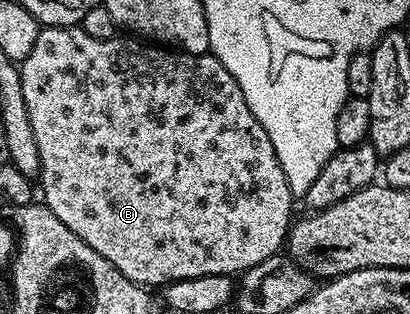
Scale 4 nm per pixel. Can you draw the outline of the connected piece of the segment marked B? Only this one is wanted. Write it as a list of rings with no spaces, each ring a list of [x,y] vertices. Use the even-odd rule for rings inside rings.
[[[45,27],[42,28],[39,39],[35,39],[31,55],[20,62],[23,98],[35,143],[39,147],[39,193],[40,196],[41,193],[45,196],[42,197],[43,204],[68,229],[75,231],[75,235],[83,239],[88,247],[93,247],[123,276],[139,286],[164,287],[170,281],[179,279],[234,271],[233,269],[244,271],[255,267],[255,263],[263,263],[263,259],[278,256],[289,235],[289,212],[293,209],[295,198],[275,155],[275,147],[271,147],[271,139],[267,139],[267,131],[263,131],[259,119],[251,115],[251,107],[247,107],[247,99],[243,99],[239,83],[231,79],[231,71],[227,71],[227,67],[223,67],[223,63],[219,63],[219,59],[210,52],[183,53],[141,39],[129,40],[133,41],[120,41],[120,36],[117,35],[111,38],[92,38],[81,27]]]

